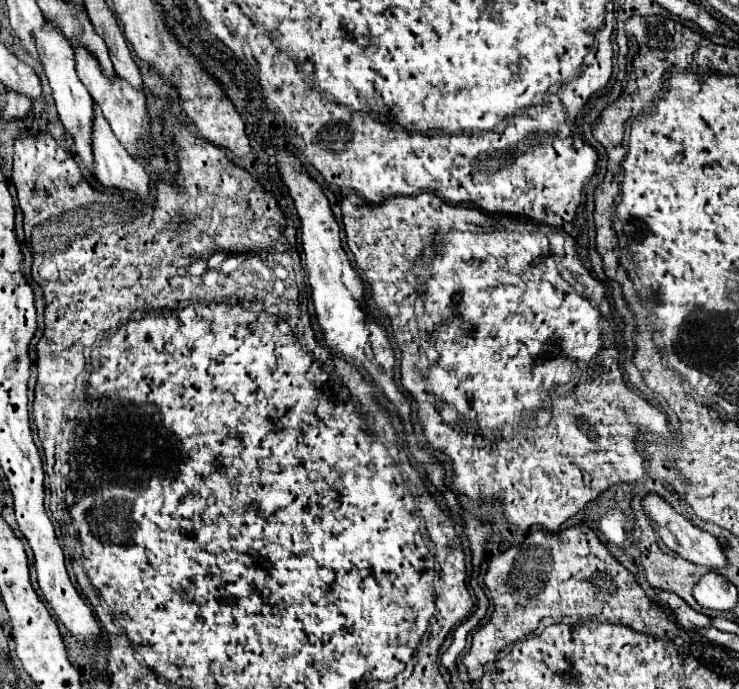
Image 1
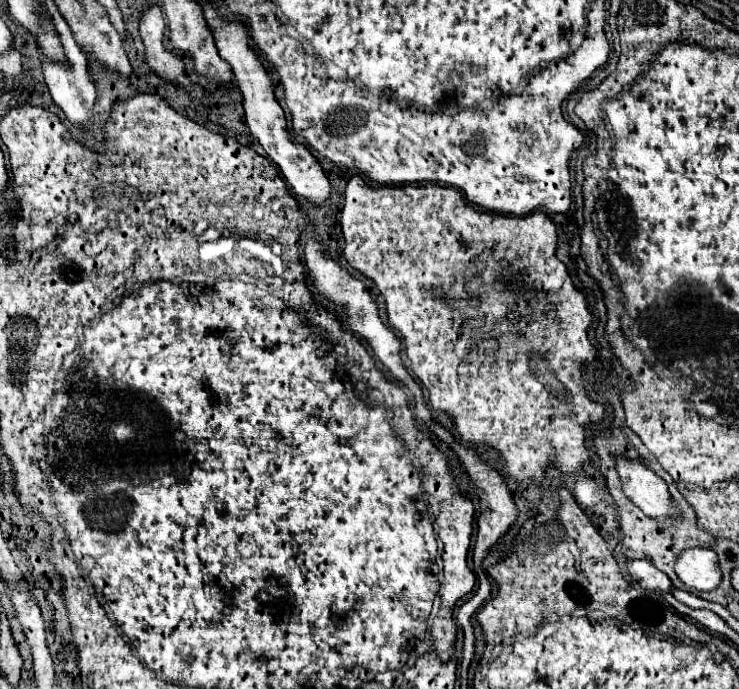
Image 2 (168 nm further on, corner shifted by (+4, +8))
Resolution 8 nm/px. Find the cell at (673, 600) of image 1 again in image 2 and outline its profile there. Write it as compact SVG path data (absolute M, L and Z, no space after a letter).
M633 560L633 562L629 562L629 574L639 582L641 588L655 590L655 592L665 592L665 594L673 592L673 584L669 582L667 574L657 570L647 560Z

